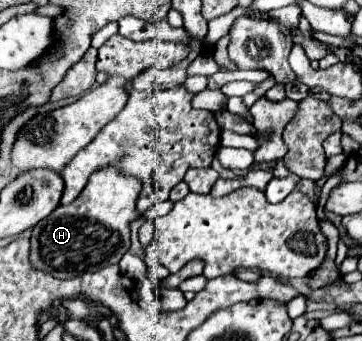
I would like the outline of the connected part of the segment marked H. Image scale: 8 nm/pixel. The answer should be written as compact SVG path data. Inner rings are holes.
M114 166L96 170L72 204L60 204L48 218L32 228L30 264L62 280L118 264L130 248L130 222L138 218L136 200L140 188L140 180L118 174Z

